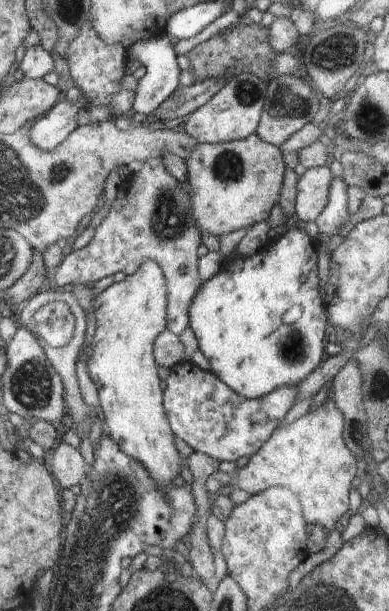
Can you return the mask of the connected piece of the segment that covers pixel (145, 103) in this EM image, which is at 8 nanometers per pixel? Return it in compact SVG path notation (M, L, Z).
M166 34L162 37L149 38L135 42L130 46L130 50L137 57L143 66L145 66L146 74L138 80L137 89L135 90L135 99L132 115L135 119L143 119L149 116L169 95L172 95L179 84L179 76L181 76L181 68L177 63L176 52L173 50L171 37Z

